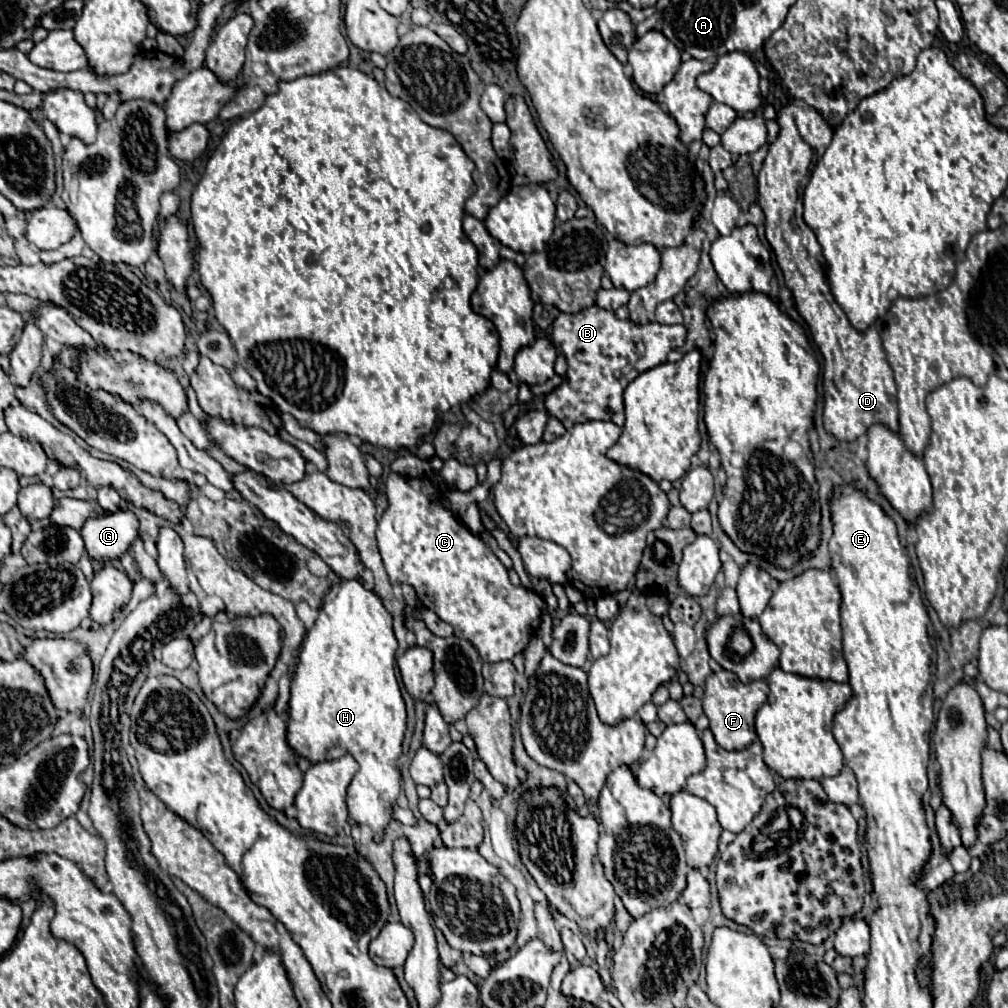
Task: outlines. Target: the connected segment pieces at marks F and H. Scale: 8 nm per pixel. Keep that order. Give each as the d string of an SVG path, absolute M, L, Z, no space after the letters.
M720 669L718 673L712 673L706 683L704 683L704 697L702 697L702 707L706 717L710 719L710 731L716 737L716 743L728 751L744 749L752 741L756 741L756 731L754 731L754 717L756 711L764 705L768 697L768 685L766 681L752 681L752 683L742 683L736 673Z
M342 579L336 595L324 601L320 615L300 653L296 677L290 693L290 721L288 721L288 743L298 753L308 757L312 763L324 759L336 759L346 751L358 761L360 769L348 787L348 813L360 825L370 825L374 839L380 839L382 829L392 819L392 805L402 793L402 779L394 763L402 753L402 737L406 731L406 709L404 699L394 675L394 653L398 641L392 631L392 615L382 603L382 597L366 589L360 579Z

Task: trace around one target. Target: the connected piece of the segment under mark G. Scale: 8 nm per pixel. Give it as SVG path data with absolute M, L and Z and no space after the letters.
M132 511L102 513L90 517L80 533L90 557L108 563L130 549L138 537L138 519Z

